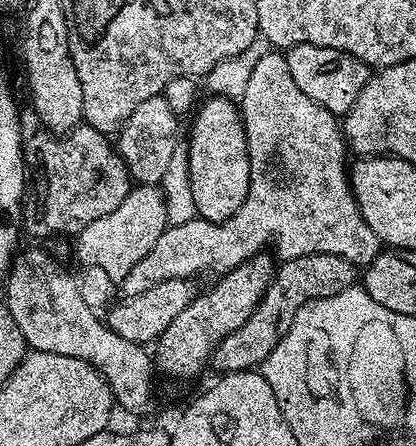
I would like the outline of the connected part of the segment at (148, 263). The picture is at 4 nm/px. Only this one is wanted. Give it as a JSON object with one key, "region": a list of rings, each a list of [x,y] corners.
{"region":[[[268,52],[257,60],[241,99],[241,121],[251,161],[251,179],[245,204],[241,204],[235,215],[224,222],[210,222],[196,216],[189,220],[189,224],[168,226],[165,232],[161,232],[161,240],[157,240],[147,255],[133,264],[129,276],[123,278],[121,289],[126,297],[137,296],[145,292],[145,288],[153,288],[153,284],[161,284],[165,280],[198,279],[198,274],[206,270],[212,270],[215,276],[228,274],[260,253],[267,241],[275,242],[284,259],[306,254],[336,254],[352,262],[356,268],[366,268],[379,255],[381,243],[377,232],[365,224],[355,193],[351,191],[347,158],[349,147],[343,137],[340,119],[321,104],[309,100],[309,96],[297,88],[289,72],[286,53]]]}

